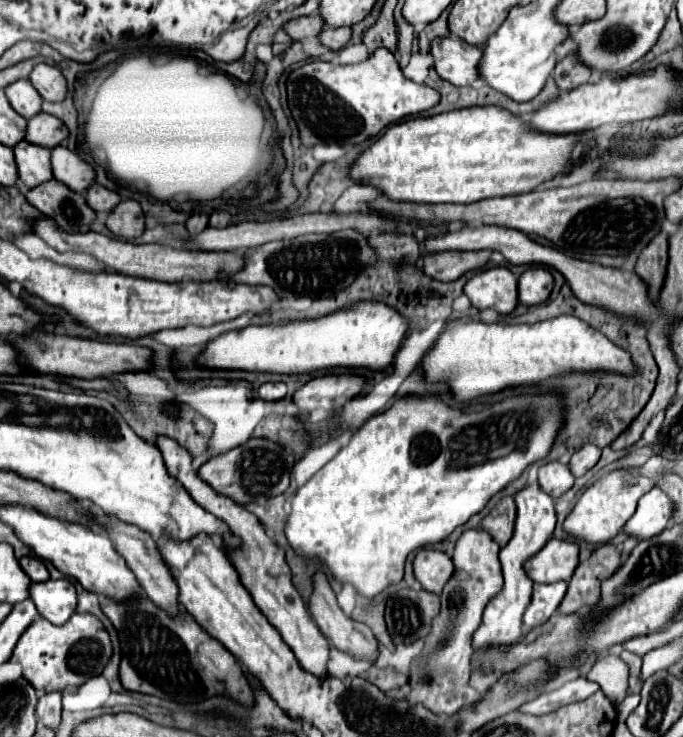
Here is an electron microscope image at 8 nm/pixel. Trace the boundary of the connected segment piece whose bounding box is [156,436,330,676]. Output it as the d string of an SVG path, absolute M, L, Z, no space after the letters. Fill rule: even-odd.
M166 436L162 440L158 440L156 446L160 448L160 452L164 456L164 462L166 462L166 468L170 472L170 476L180 480L182 486L190 492L190 496L202 508L206 508L210 514L224 520L228 524L228 528L234 530L234 534L242 538L242 546L238 550L230 552L230 560L232 560L234 568L238 570L244 588L254 598L254 604L264 612L268 622L280 632L282 640L292 648L292 652L296 654L300 664L316 676L326 676L326 662L328 662L328 654L330 654L330 644L322 636L322 632L318 630L314 620L310 618L310 614L308 614L308 610L302 602L300 592L292 584L292 574L290 574L290 568L284 560L284 550L280 550L266 536L262 524L258 522L258 518L254 514L246 512L242 506L238 506L230 498L224 498L220 494L216 494L208 484L204 484L198 478L198 474L192 466L192 456L186 452L186 448L182 448L180 444L174 444L174 440L166 440Z

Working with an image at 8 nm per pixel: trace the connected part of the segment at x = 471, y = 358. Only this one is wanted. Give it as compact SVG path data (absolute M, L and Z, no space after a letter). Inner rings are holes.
M560 316L532 326L504 326L486 322L452 322L436 340L430 354L420 366L430 382L448 382L452 394L460 402L476 396L498 392L506 386L538 384L546 378L566 374L570 370L582 372L618 372L634 374L636 368L622 348L612 344L598 330L574 316Z

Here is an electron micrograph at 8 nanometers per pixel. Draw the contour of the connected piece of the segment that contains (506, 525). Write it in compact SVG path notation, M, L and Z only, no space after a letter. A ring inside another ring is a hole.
M506 496L482 520L482 530L488 532L498 546L506 546L514 532L514 520L516 520L516 504L510 496Z

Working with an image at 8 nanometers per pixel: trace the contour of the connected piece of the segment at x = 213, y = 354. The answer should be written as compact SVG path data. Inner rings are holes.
M354 304L354 308L342 308L326 318L304 320L304 322L284 322L284 324L266 324L266 326L248 326L240 332L222 334L206 344L206 350L200 354L198 364L206 368L220 370L250 370L250 372L280 372L280 374L304 374L314 370L330 368L368 368L384 370L392 364L402 340L406 334L406 320L386 308L384 304Z

